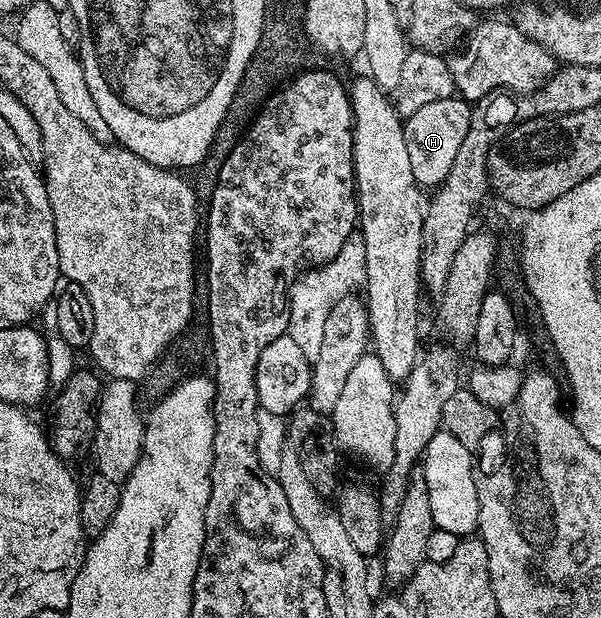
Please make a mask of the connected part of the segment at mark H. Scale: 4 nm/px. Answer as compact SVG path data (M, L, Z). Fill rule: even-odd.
M455 97L432 101L421 109L416 109L416 113L405 116L404 141L408 145L412 177L416 177L419 188L437 188L448 177L448 169L452 169L452 161L456 161L456 153L460 153L460 145L470 128L471 110L471 104L467 100Z

